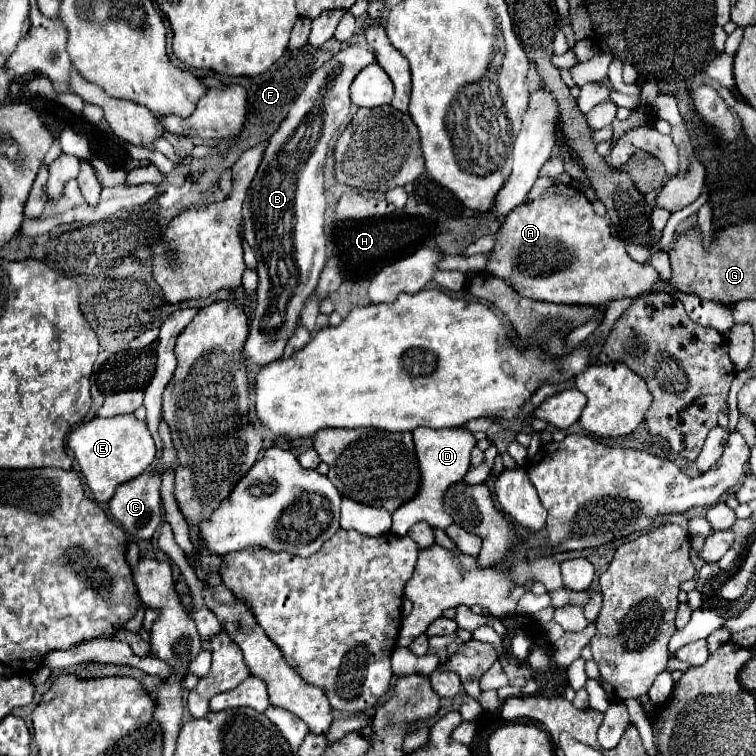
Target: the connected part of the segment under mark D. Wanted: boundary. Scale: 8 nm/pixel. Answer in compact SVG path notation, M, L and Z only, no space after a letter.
M457 427L457 429L445 429L445 431L425 431L425 429L415 429L413 431L413 441L415 441L415 451L417 451L417 459L419 459L419 469L421 469L421 491L417 493L415 499L411 499L409 503L403 503L401 509L397 509L393 513L393 535L403 537L407 535L409 527L419 523L419 521L427 521L431 527L437 529L447 529L453 519L449 513L445 513L443 509L443 493L447 491L449 485L459 483L467 469L469 469L469 457L471 457L471 449L477 445L473 433L465 427Z

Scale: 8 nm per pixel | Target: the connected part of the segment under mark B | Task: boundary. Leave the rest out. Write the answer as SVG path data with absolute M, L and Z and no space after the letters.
M351 45L319 67L293 103L289 115L269 139L257 175L243 203L245 239L257 257L257 309L251 319L243 357L255 365L281 359L293 335L303 301L315 291L319 273L327 261L327 237L323 233L325 193L323 165L329 139L349 115L349 85L357 73L375 61L371 49Z

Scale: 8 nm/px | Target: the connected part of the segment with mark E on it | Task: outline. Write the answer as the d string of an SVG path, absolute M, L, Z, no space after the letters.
M131 413L109 417L109 419L91 419L89 423L79 425L69 433L67 447L75 455L81 473L87 481L87 487L91 489L97 503L107 503L113 497L117 485L145 473L157 453L147 423L139 421Z

